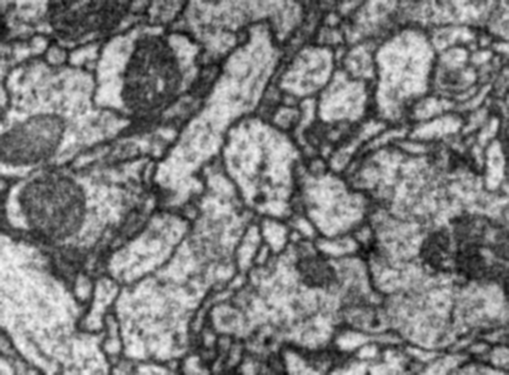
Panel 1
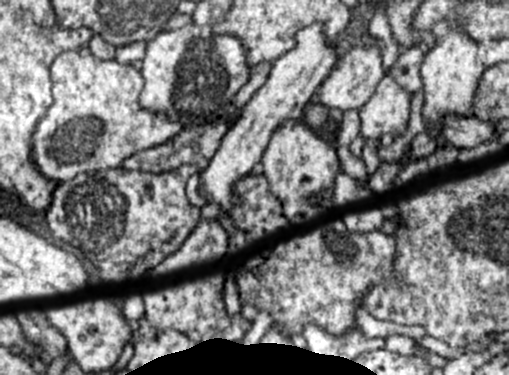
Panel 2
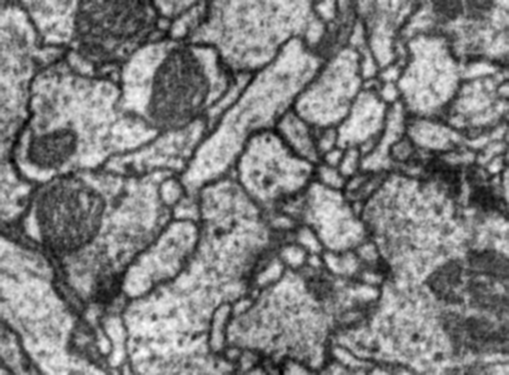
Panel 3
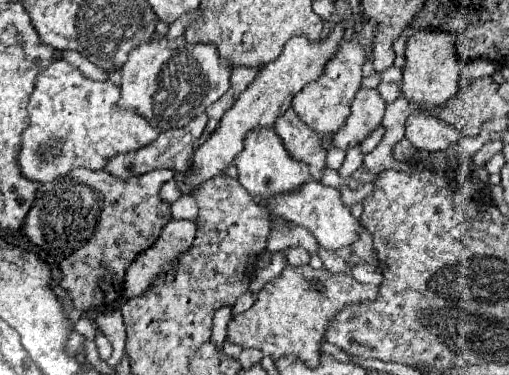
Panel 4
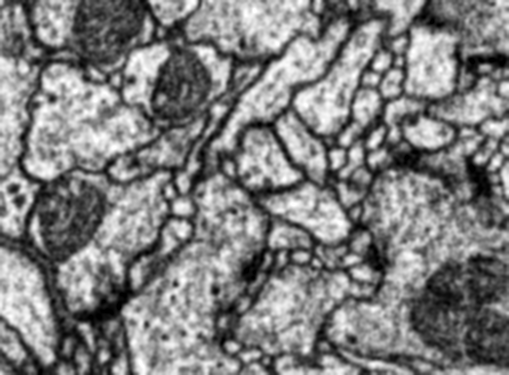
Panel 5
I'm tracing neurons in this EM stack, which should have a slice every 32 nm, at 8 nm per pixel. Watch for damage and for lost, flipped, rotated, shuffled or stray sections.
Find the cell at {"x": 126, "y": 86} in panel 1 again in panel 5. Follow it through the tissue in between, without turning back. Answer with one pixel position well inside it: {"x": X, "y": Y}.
{"x": 173, "y": 81}

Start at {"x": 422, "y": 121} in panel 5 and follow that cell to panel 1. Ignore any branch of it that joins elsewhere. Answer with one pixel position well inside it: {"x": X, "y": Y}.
{"x": 426, "y": 109}

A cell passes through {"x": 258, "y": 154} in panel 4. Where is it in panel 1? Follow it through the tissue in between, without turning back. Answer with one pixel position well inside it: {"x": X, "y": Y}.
{"x": 262, "y": 159}

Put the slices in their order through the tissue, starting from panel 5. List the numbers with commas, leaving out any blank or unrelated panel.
5, 4, 3, 2, 1

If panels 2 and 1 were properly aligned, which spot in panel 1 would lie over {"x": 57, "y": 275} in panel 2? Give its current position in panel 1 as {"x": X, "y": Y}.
{"x": 17, "y": 268}

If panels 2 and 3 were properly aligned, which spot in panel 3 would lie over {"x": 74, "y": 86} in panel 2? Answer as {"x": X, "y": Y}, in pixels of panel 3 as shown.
{"x": 52, "y": 99}

